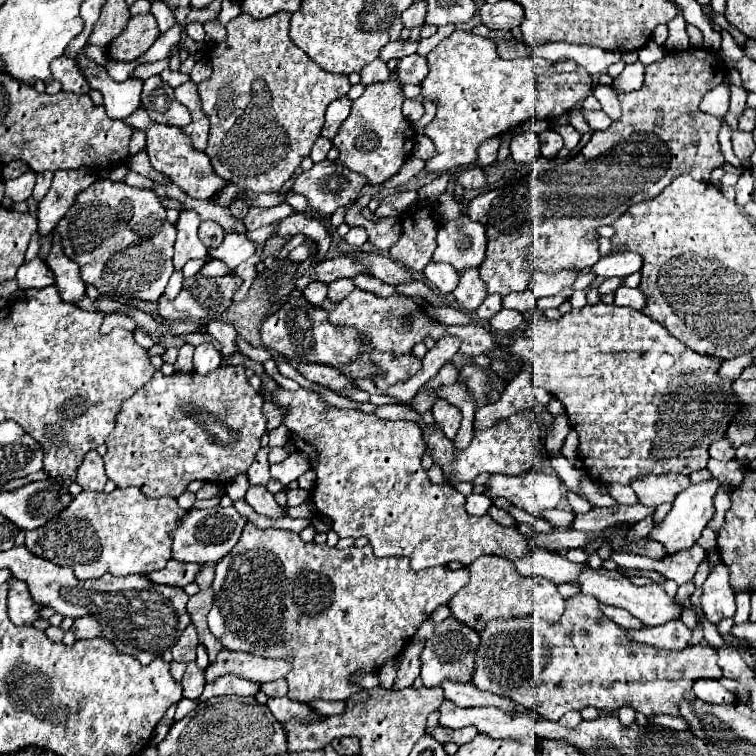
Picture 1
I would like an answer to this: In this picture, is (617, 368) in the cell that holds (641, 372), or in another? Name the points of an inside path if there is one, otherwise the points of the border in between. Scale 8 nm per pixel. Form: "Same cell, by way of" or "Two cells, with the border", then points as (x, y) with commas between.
Same cell, by way of (630, 363)

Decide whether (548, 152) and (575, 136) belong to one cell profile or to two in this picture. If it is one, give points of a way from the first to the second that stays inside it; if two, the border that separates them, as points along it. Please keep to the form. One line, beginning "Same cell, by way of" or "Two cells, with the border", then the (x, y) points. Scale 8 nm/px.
Two cells, with the border (550, 128), (553, 131), (559, 132), (559, 135), (561, 135), (561, 137), (563, 138), (565, 150)

